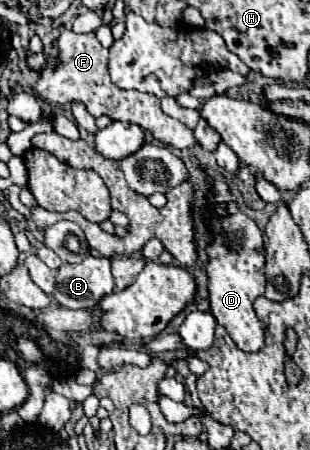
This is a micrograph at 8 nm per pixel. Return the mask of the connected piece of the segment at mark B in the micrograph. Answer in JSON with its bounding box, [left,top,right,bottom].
[54,255,114,309]

